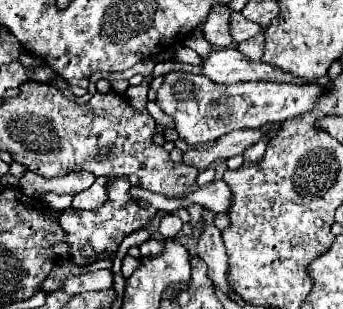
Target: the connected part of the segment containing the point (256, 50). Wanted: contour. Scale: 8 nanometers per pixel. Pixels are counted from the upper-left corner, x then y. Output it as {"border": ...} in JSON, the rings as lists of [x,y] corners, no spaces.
{"border":[[[261,30],[261,36],[257,36],[257,40],[247,40],[247,42],[237,44],[237,50],[249,56],[251,60],[261,60],[263,44],[265,44],[265,30]]]}

